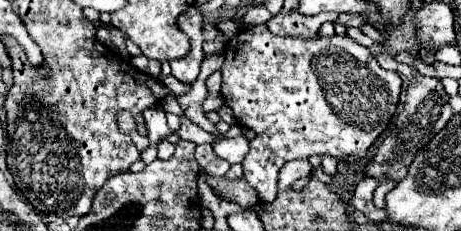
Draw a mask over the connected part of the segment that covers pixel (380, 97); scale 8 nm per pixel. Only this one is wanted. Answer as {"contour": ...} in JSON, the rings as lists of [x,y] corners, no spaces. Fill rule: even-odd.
{"contour":[[[267,25],[241,29],[227,43],[221,75],[221,95],[233,109],[237,123],[255,131],[243,169],[247,183],[259,191],[259,197],[265,203],[275,201],[279,169],[291,159],[329,155],[339,163],[345,163],[347,171],[355,171],[355,165],[369,157],[371,145],[387,129],[393,113],[397,111],[403,85],[399,73],[385,71],[367,47],[355,43],[347,35],[301,41],[293,37],[273,37]]]}

